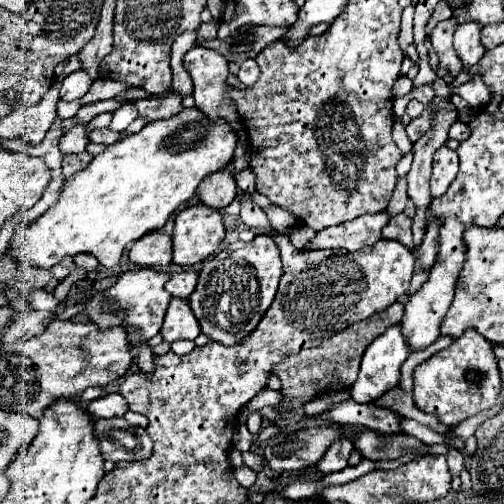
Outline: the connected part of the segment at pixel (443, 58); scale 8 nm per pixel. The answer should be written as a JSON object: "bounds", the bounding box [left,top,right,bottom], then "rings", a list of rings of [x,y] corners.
{"bounds":[431,19,463,77],"rings":[[[447,19],[447,21],[437,23],[435,29],[431,31],[431,43],[439,57],[439,63],[447,67],[453,73],[453,77],[457,77],[463,71],[463,63],[459,55],[455,55],[455,49],[453,49],[453,33],[457,25],[459,23],[455,23],[455,19]]]}

